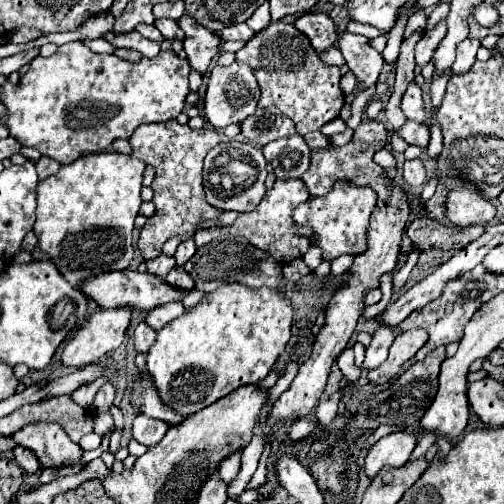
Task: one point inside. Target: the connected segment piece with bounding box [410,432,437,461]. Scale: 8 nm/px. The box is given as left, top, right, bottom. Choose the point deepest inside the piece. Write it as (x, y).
(427, 439)

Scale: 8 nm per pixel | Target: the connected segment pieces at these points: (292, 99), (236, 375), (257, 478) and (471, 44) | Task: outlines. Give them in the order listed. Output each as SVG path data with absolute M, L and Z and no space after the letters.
M282 20L270 22L268 28L256 32L244 44L244 48L240 48L236 52L236 60L248 64L256 72L256 80L258 80L260 92L262 92L260 100L258 100L258 108L276 106L280 112L284 112L284 116L294 120L296 132L300 132L302 136L308 132L320 130L326 122L338 118L338 114L344 106L344 92L340 88L340 68L324 64L320 60L320 56L316 54L316 50L312 48L312 44L308 44L308 36L304 36L298 28L294 28L294 24L286 24Z
M228 284L206 294L204 302L186 310L178 320L158 330L156 342L148 350L148 372L164 404L180 416L190 416L218 398L230 394L244 384L260 384L290 340L292 306L282 292L272 288L248 288L242 284Z
M261 455L258 468L254 473L254 475L252 476L248 486L246 487L246 490L257 488L262 484L264 484L264 482L266 481L267 466L268 465L262 465L262 455Z
M464 40L458 44L456 62L452 64L452 74L464 74L476 62L476 50L480 48L478 40Z

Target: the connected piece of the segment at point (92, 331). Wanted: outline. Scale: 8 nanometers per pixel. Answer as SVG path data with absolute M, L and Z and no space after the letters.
M130 308L96 310L66 344L62 352L62 366L84 368L116 350L124 342L130 316Z

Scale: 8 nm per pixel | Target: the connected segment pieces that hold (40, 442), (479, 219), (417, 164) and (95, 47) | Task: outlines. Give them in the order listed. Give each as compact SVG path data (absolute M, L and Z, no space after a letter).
M52 422L28 424L12 434L12 440L30 448L44 468L74 466L82 458L82 448L68 438L68 434Z
M458 186L450 190L446 206L446 218L460 228L488 224L496 216L496 206L472 186Z
M406 160L404 162L404 180L410 186L424 186L426 172L420 160Z
M98 38L95 40L85 40L83 42L93 52L107 54L114 53L114 47L112 46L112 44L107 42L104 38Z

